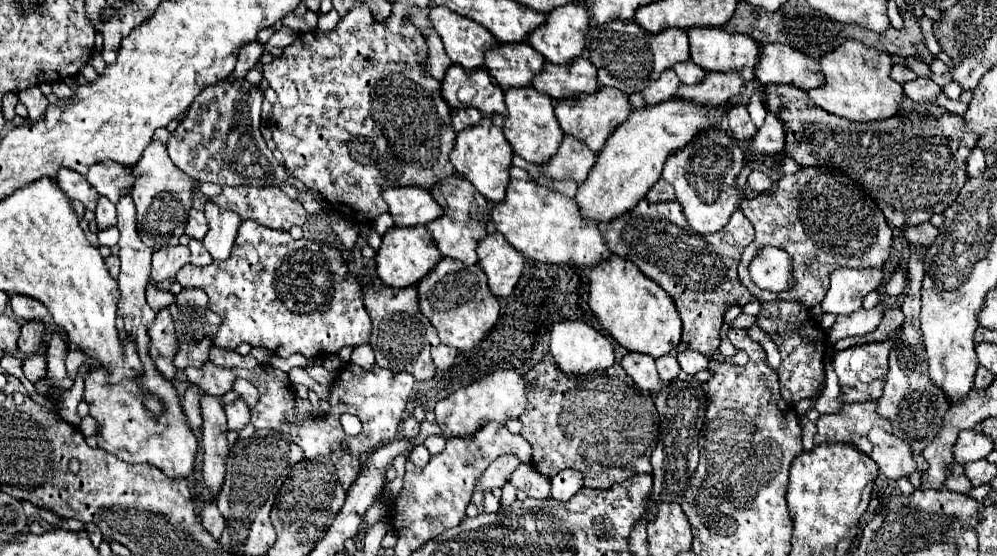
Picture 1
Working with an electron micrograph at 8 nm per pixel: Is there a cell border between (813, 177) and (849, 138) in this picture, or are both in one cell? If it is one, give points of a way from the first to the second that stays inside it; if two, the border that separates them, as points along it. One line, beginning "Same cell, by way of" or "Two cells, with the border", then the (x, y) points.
Two cells, with the border (801, 167), (827, 168), (831, 171), (843, 172), (874, 199), (874, 202), (876, 202), (885, 217)

